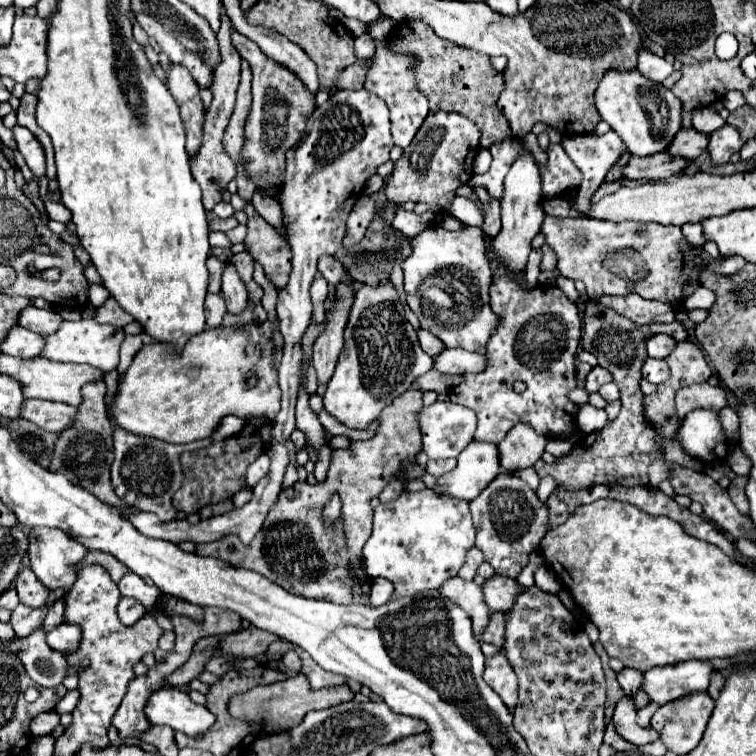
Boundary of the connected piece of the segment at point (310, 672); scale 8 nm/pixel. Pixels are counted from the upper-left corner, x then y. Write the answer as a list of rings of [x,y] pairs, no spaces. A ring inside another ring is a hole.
[[[296,647],[294,651],[300,655],[300,659],[302,659],[302,673],[308,677],[308,681],[310,681],[310,685],[312,685],[314,689],[332,687],[332,685],[342,685],[342,683],[346,683],[344,677],[320,669],[320,665],[316,665],[316,661],[312,661],[312,657],[310,657],[304,649]]]

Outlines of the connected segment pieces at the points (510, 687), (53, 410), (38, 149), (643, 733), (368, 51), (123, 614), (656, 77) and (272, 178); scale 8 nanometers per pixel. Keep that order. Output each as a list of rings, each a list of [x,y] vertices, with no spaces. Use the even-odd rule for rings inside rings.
[[[496,653],[492,657],[486,657],[484,681],[502,697],[502,701],[506,703],[506,707],[510,711],[516,707],[518,677],[516,677],[510,661],[504,657],[504,653]]]
[[[26,399],[22,417],[50,433],[62,433],[62,429],[72,425],[76,419],[76,407],[42,399]]]
[[[14,125],[12,131],[14,131],[14,137],[16,137],[16,141],[18,141],[18,151],[22,153],[26,165],[28,165],[28,167],[32,169],[32,173],[34,173],[34,179],[28,183],[28,187],[30,187],[30,191],[32,191],[34,195],[38,195],[38,177],[44,175],[44,171],[46,171],[44,149],[42,149],[40,141],[36,141],[36,137],[34,137],[28,129],[24,129],[22,125]]]
[[[624,697],[622,701],[618,701],[614,717],[612,717],[616,731],[632,745],[654,743],[658,739],[658,733],[652,727],[640,727],[636,723],[636,713],[638,713],[638,707],[632,697]]]
[[[364,33],[362,37],[358,37],[358,39],[356,39],[354,53],[356,53],[356,57],[358,57],[358,59],[368,61],[368,59],[372,59],[372,57],[374,57],[374,51],[376,51],[374,39],[372,39],[368,33]]]
[[[120,597],[118,615],[124,625],[134,625],[142,615],[146,615],[146,607],[132,597]]]
[[[642,49],[642,51],[640,51],[640,59],[638,59],[638,71],[640,71],[646,79],[660,83],[660,81],[664,81],[664,79],[674,71],[674,67],[672,67],[672,63],[666,61],[664,57],[652,55],[652,53],[648,53],[646,49]]]
[[[232,33],[232,43],[252,69],[252,107],[244,123],[244,147],[240,153],[240,161],[244,163],[244,169],[250,179],[254,181],[256,191],[268,197],[268,185],[282,187],[286,151],[292,149],[304,135],[304,125],[314,113],[316,103],[314,95],[306,89],[306,85],[290,69],[284,69],[280,63],[264,55],[254,41],[240,33]]]

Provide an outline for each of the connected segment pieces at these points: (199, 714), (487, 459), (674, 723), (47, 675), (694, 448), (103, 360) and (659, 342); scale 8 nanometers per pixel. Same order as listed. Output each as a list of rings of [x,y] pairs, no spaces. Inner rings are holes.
[[[162,685],[158,693],[150,695],[146,703],[146,717],[152,725],[168,725],[186,735],[206,733],[216,721],[204,705],[196,705],[188,693],[172,685]]]
[[[472,441],[460,455],[452,473],[444,473],[436,479],[432,491],[462,501],[476,499],[488,483],[500,473],[498,447],[494,443]]]
[[[708,693],[686,695],[678,701],[662,705],[652,717],[652,727],[660,733],[660,739],[668,747],[668,751],[674,751],[676,755],[686,755],[700,743],[712,711],[714,711],[714,699]]]
[[[42,627],[30,636],[18,639],[10,647],[2,647],[1,650],[16,655],[29,677],[42,687],[60,685],[68,677],[66,659],[62,659],[62,653],[48,647],[46,632]]]
[[[694,409],[678,429],[680,447],[704,463],[726,457],[726,435],[718,413],[716,409]]]
[[[96,319],[64,321],[54,335],[46,337],[46,347],[42,351],[42,357],[52,359],[52,361],[88,363],[88,365],[94,365],[94,367],[110,373],[118,367],[118,353],[120,353],[120,345],[122,345],[124,337],[126,337],[126,333],[122,329],[116,329],[114,325],[98,323]]]
[[[654,335],[648,339],[648,355],[656,359],[666,359],[668,353],[672,353],[672,347],[676,347],[678,341],[674,337],[666,335]]]

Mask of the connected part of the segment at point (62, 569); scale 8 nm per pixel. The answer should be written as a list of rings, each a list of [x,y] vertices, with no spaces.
[[[40,527],[32,529],[28,561],[42,585],[48,589],[62,587],[68,591],[74,583],[74,565],[84,559],[86,549],[78,541],[72,541],[64,531]]]

